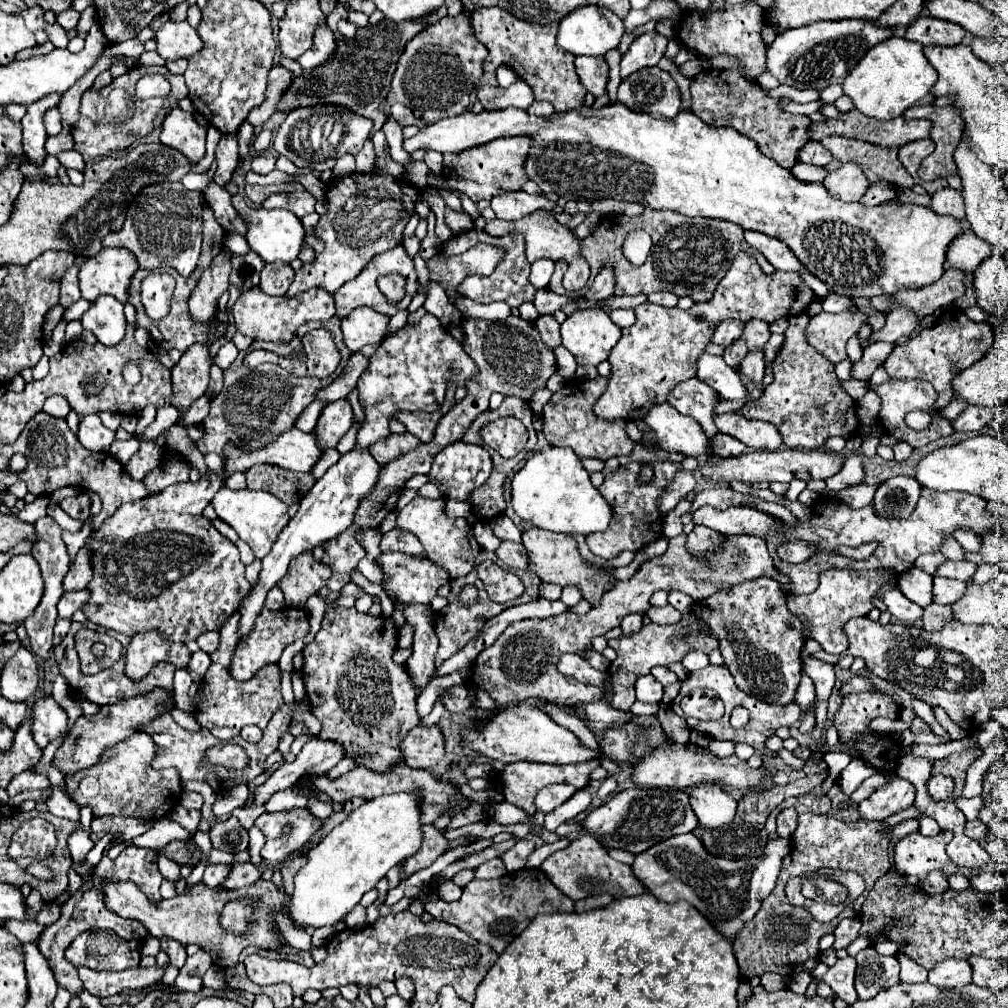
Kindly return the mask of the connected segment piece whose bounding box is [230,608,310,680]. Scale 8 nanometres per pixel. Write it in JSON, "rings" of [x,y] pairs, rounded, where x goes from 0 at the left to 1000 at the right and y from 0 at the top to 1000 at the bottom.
{"rings":[[[262,603],[260,609],[256,611],[256,617],[252,619],[252,625],[246,633],[242,633],[242,637],[236,637],[236,645],[230,653],[230,669],[232,673],[238,675],[248,675],[258,663],[262,663],[268,657],[276,657],[282,643],[292,637],[294,633],[302,633],[308,627],[308,619],[306,619],[306,607],[300,603],[280,603],[280,605],[266,605]]]}

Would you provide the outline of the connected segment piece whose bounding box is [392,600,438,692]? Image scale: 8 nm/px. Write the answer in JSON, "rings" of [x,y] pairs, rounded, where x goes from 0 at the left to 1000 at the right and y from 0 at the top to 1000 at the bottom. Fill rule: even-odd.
{"rings":[[[389,595],[391,605],[397,605],[403,613],[403,619],[411,625],[411,641],[409,651],[405,653],[403,661],[405,667],[411,671],[411,681],[417,687],[425,673],[431,669],[431,651],[435,645],[435,631],[431,623],[431,605],[421,599],[401,599]]]}

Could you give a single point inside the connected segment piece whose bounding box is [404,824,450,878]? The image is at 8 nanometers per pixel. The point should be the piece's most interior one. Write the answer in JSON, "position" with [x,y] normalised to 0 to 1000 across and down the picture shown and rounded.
{"position":[433,837]}

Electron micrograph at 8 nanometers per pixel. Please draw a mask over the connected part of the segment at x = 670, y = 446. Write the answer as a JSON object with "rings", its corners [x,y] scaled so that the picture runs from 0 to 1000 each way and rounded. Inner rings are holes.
{"rings":[[[663,399],[649,403],[639,419],[647,423],[653,433],[653,442],[661,448],[675,448],[688,454],[704,452],[704,435],[696,423],[688,415],[675,411]]]}

